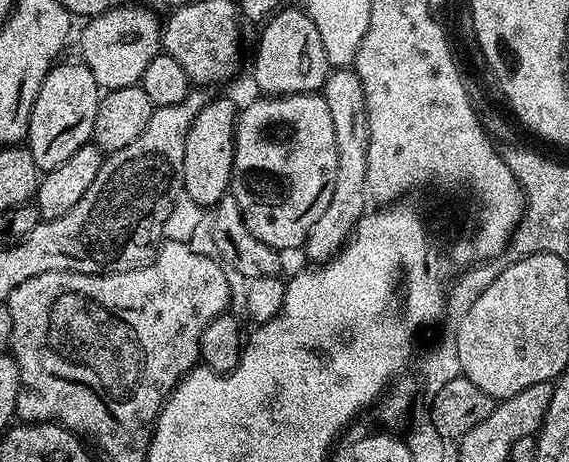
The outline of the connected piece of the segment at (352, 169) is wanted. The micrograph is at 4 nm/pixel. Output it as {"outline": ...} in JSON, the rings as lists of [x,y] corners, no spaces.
{"outline":[[[350,67],[336,68],[328,71],[327,81],[323,83],[321,95],[325,98],[325,106],[329,106],[329,114],[333,118],[333,130],[337,138],[337,182],[333,182],[333,198],[329,198],[329,207],[307,235],[305,253],[308,261],[322,262],[339,253],[347,243],[355,223],[361,219],[369,208],[367,191],[367,107],[365,106],[365,90],[361,78]]]}

